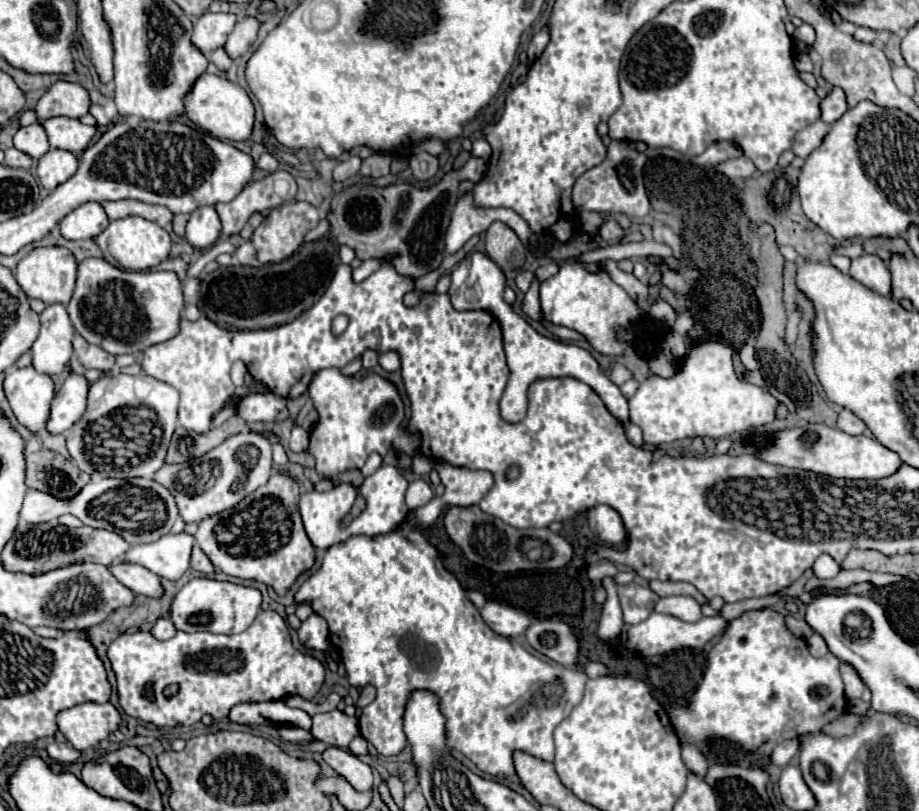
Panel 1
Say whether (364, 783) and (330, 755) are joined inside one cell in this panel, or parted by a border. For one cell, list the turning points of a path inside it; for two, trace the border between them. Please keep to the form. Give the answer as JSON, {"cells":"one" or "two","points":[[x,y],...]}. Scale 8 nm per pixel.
{"cells":"one","points":[[350,763]]}

